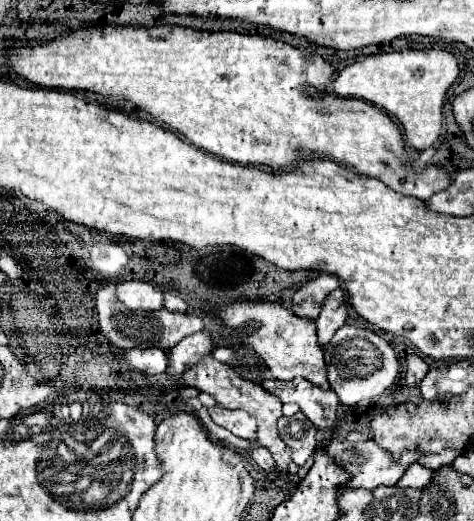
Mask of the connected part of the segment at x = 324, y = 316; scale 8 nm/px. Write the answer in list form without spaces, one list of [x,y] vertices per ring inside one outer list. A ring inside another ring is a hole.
[[[337,288],[333,294],[329,294],[329,298],[325,300],[317,322],[317,336],[319,336],[319,344],[325,346],[335,332],[345,324],[347,320],[347,298],[343,294],[341,288]]]

